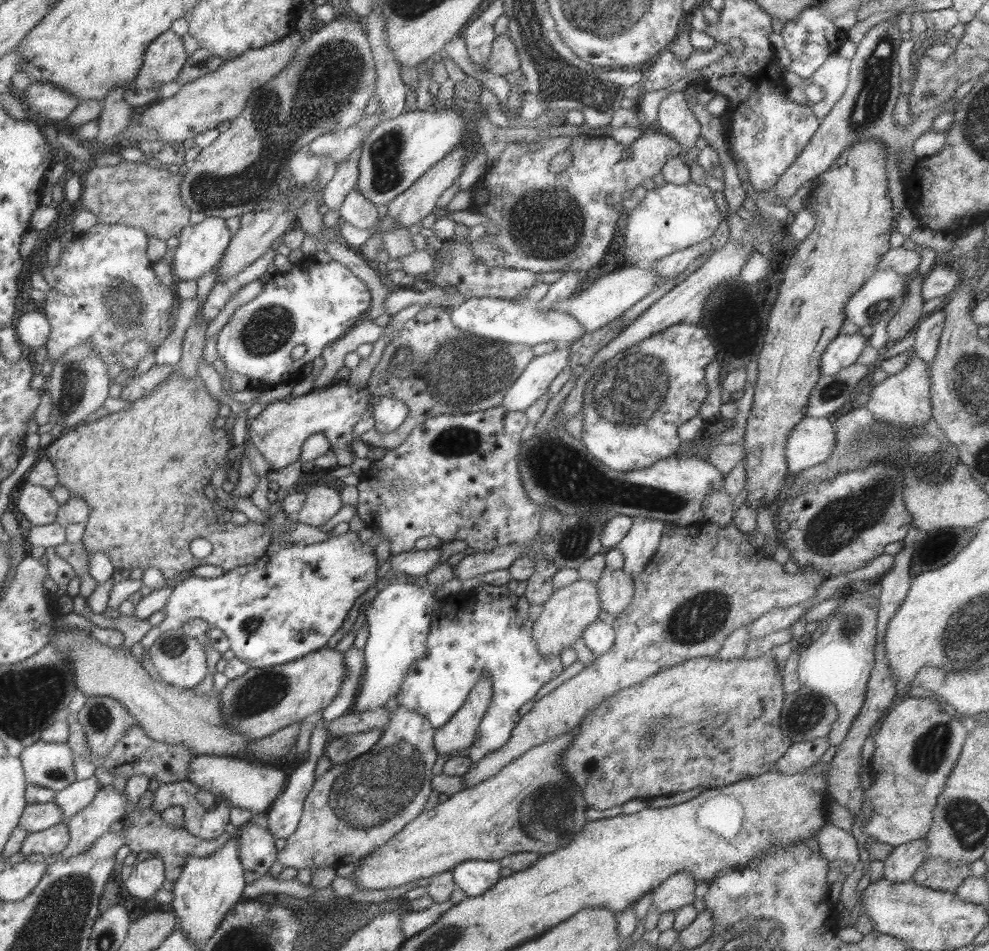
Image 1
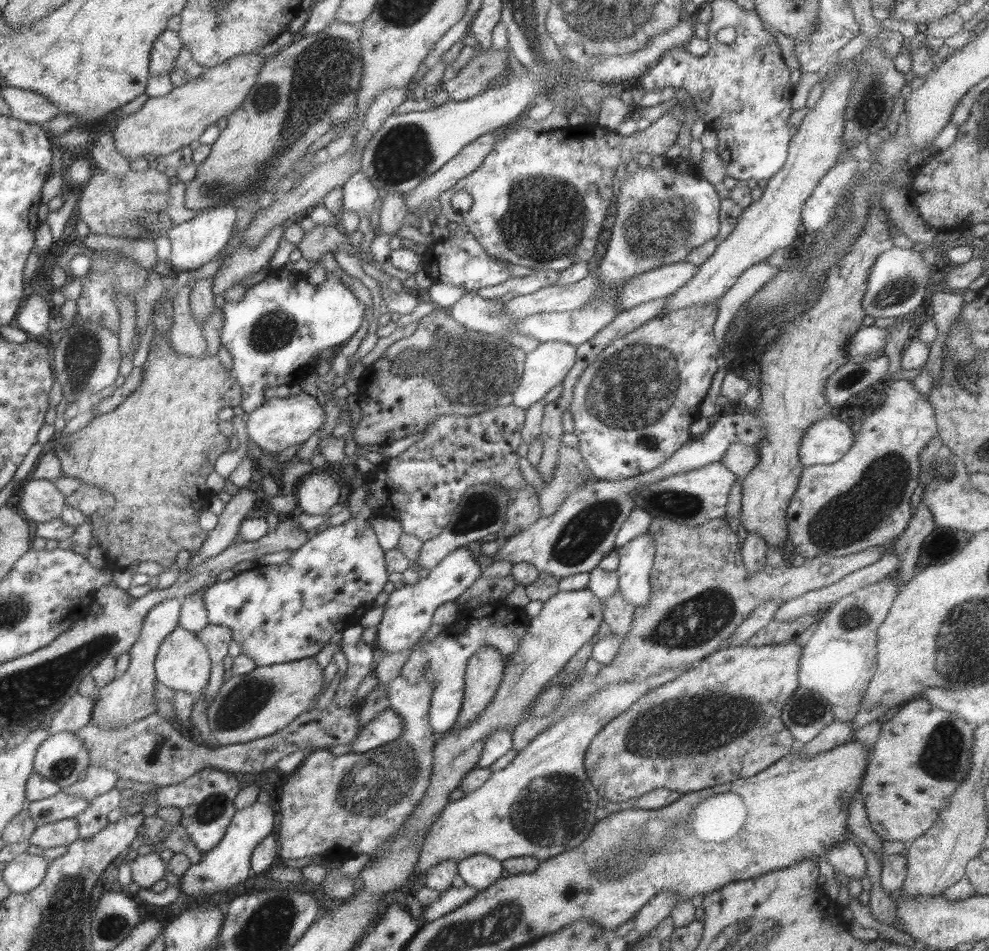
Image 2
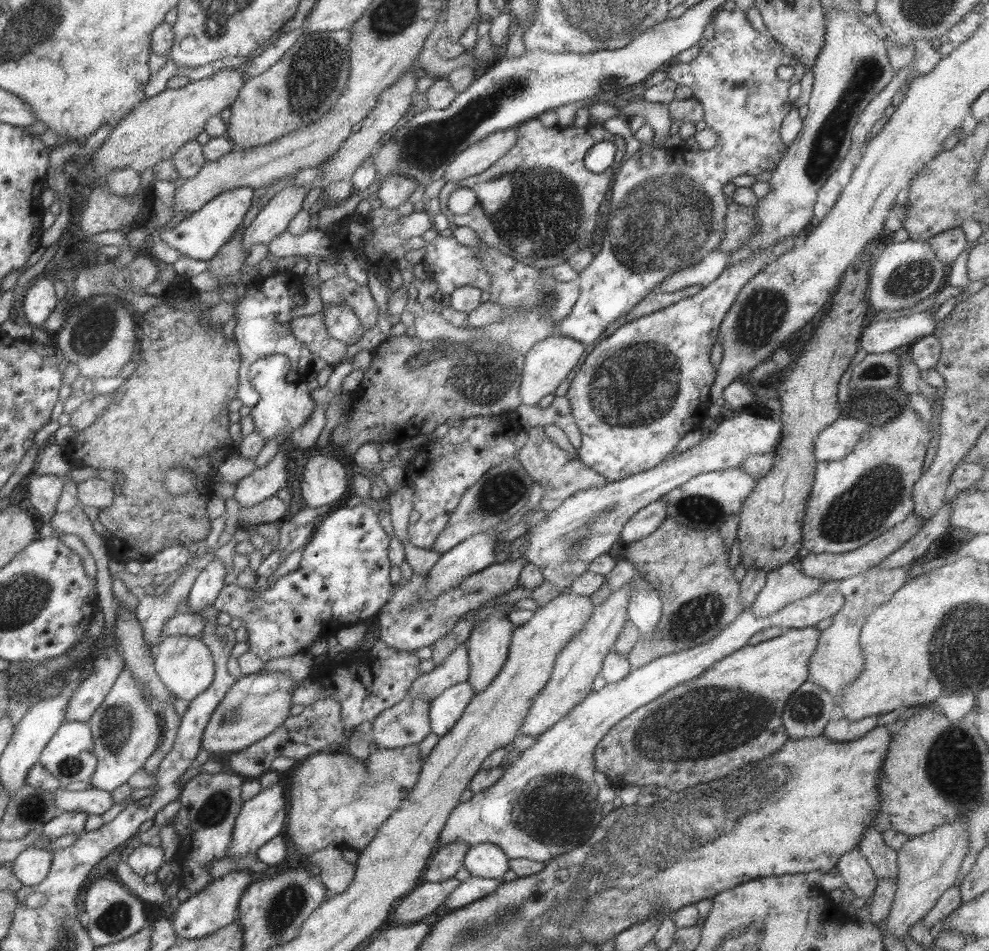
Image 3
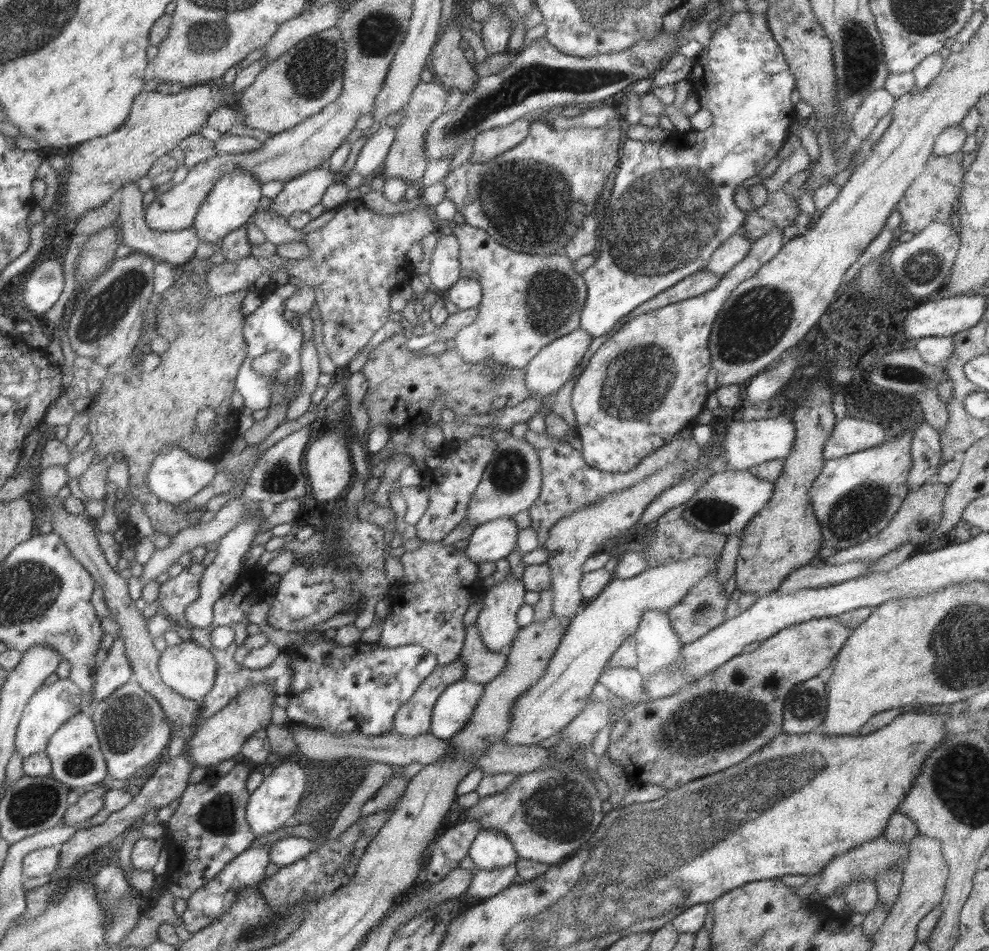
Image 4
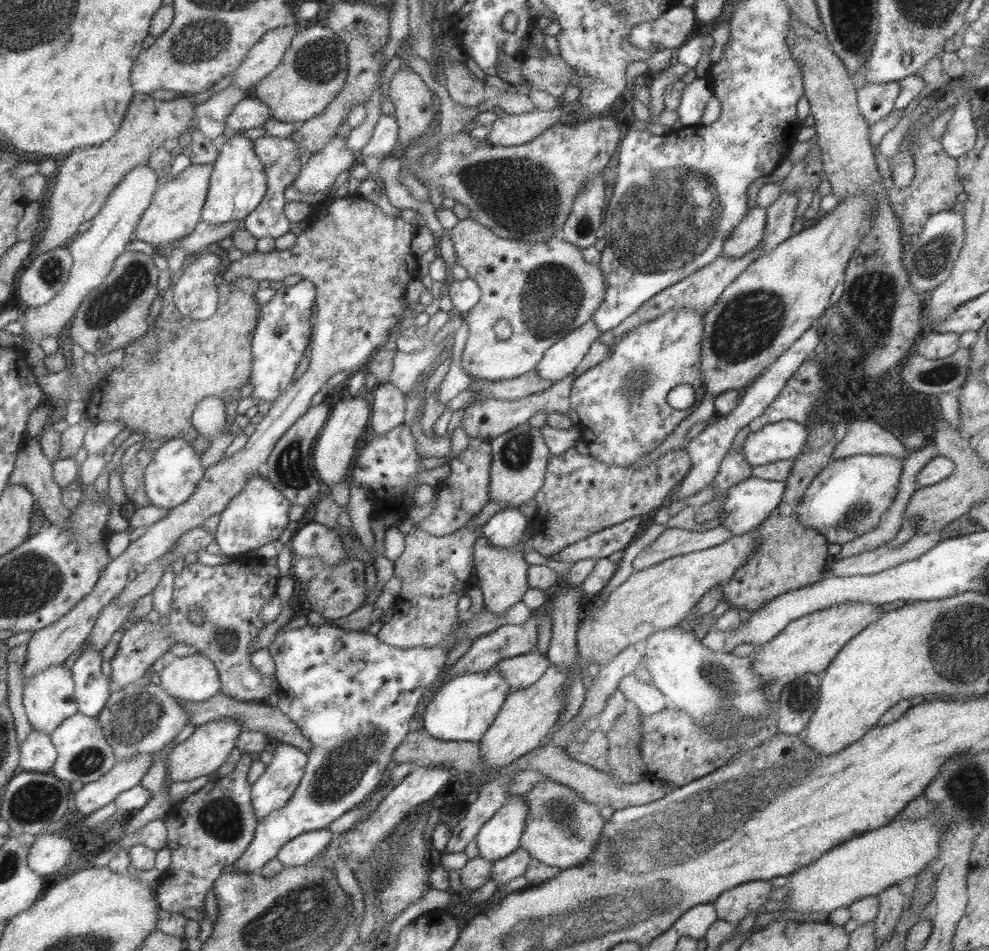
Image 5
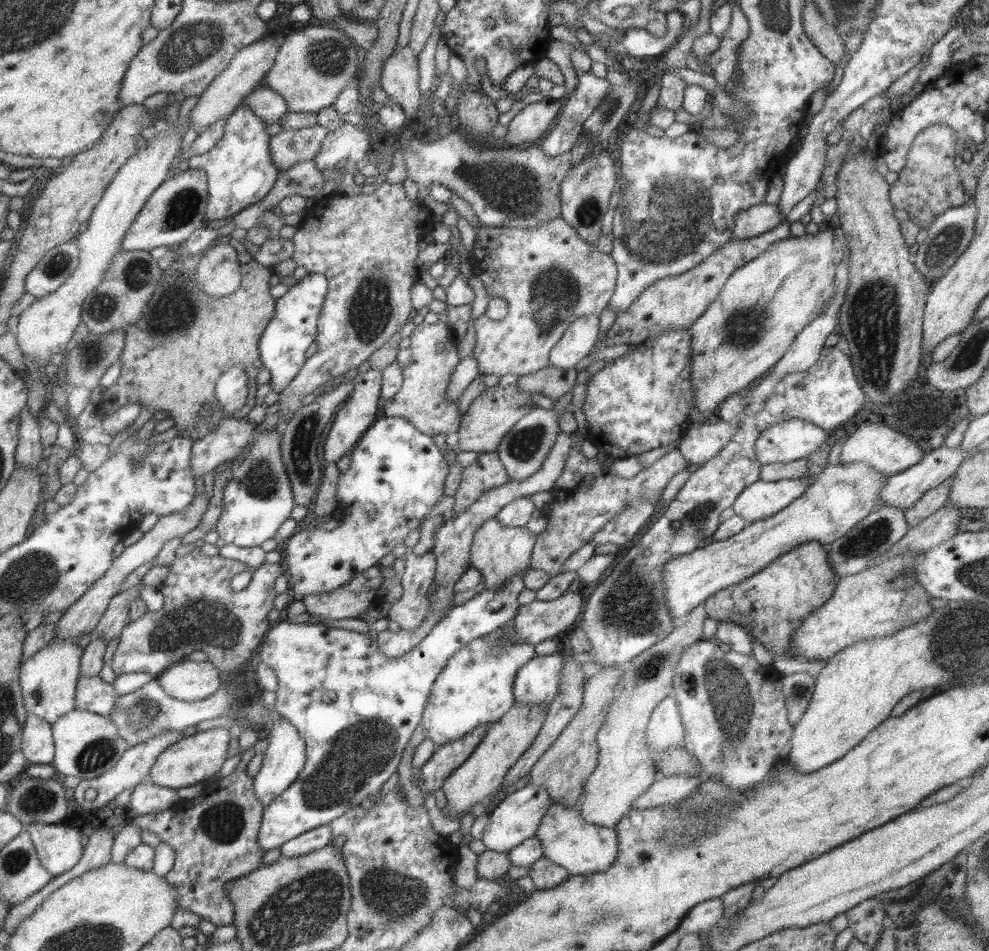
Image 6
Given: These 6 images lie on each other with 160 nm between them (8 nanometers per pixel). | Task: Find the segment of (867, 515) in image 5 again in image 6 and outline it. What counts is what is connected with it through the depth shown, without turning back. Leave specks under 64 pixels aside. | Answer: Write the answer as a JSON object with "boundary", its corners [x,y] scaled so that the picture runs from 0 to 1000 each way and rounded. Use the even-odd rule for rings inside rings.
{"boundary":[[[872,486],[848,487],[844,490],[834,489],[834,492],[826,498],[826,503],[816,513],[803,524],[794,534],[753,552],[747,560],[731,569],[719,569],[713,574],[701,577],[695,583],[677,587],[672,591],[667,601],[672,621],[672,637],[676,648],[685,655],[700,639],[712,633],[712,631],[723,625],[726,620],[745,614],[757,608],[760,604],[767,601],[778,591],[790,586],[794,579],[811,573],[813,570],[826,569],[831,573],[840,572],[846,566],[853,565],[868,549],[871,549],[883,535],[890,530],[888,522],[894,514],[896,502],[888,497],[881,489]]]}

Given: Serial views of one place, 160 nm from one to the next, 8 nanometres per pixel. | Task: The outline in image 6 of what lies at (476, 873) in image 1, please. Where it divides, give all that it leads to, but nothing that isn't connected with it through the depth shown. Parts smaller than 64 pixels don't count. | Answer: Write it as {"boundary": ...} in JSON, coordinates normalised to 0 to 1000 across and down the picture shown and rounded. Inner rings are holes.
{"boundary":[[[531,825],[526,831],[513,835],[499,851],[493,855],[493,863],[488,870],[485,883],[490,893],[501,896],[513,896],[527,887],[532,881],[540,879],[549,855],[557,845],[557,839],[551,830],[541,825]]]}

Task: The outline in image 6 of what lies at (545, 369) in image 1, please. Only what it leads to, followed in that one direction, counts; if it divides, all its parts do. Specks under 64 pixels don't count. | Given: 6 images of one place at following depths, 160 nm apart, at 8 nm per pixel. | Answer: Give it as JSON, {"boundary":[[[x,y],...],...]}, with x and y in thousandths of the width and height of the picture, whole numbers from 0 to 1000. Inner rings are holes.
{"boundary":[[[598,330],[579,338],[557,365],[554,383],[567,389],[579,388],[603,363],[607,351],[606,336],[606,331]]]}

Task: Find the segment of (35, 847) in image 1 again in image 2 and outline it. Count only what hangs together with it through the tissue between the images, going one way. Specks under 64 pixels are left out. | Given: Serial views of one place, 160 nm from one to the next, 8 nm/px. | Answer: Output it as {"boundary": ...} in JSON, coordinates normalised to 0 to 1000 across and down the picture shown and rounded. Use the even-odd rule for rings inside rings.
{"boundary":[[[65,860],[36,870],[28,881],[29,887],[39,892],[69,890],[79,881],[79,869],[75,860]]]}

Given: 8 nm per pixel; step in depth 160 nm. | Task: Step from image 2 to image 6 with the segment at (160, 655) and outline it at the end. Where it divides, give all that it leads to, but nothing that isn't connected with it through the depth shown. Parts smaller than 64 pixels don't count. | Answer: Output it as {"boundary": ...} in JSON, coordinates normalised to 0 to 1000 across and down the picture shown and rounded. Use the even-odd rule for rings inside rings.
{"boundary":[[[189,692],[172,698],[157,714],[167,730],[187,738],[213,732],[226,716],[210,694],[198,696]]]}

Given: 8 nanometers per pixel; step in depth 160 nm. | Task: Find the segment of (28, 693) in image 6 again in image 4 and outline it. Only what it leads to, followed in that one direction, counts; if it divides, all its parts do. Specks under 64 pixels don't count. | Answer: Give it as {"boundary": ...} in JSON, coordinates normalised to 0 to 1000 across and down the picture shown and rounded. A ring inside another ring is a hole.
{"boundary":[[[69,713],[58,714],[52,720],[42,720],[26,738],[19,756],[14,780],[14,789],[23,796],[44,791],[50,776],[62,764],[71,753],[82,749],[81,723]]]}

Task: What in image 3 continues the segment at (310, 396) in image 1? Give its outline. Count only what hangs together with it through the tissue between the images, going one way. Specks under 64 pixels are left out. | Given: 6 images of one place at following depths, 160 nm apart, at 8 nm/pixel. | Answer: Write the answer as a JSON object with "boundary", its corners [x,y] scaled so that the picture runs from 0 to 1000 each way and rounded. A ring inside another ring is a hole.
{"boundary":[[[286,372],[267,374],[252,386],[252,403],[262,416],[261,423],[254,428],[252,437],[255,440],[257,453],[268,465],[285,454],[289,454],[293,458],[298,450],[306,448],[308,442],[314,437],[316,428],[322,426],[313,419],[310,401],[305,399],[299,403],[289,402],[292,386],[292,377]]]}

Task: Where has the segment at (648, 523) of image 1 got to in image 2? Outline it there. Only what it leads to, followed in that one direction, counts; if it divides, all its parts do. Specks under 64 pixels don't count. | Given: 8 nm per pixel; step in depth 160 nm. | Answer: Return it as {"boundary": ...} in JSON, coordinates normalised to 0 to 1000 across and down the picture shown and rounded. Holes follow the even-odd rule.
{"boundary":[[[655,560],[623,575],[625,581],[625,621],[641,638],[650,638],[657,626],[656,603],[663,574]]]}

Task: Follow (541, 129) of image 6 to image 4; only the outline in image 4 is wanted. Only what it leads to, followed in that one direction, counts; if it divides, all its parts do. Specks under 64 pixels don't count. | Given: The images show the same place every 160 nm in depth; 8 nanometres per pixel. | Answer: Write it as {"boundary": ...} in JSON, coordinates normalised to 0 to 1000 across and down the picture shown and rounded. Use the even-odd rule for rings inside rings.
{"boundary":[[[529,123],[511,132],[503,132],[489,137],[480,143],[473,170],[478,172],[498,168],[523,154],[533,143],[537,126]]]}

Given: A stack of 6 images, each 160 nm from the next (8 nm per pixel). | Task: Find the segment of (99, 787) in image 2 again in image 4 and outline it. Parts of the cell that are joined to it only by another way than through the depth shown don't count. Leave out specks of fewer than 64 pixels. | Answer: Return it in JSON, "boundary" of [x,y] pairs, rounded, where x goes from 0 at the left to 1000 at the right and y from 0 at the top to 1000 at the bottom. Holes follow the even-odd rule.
{"boundary":[[[134,714],[98,738],[92,755],[99,787],[108,807],[107,814],[116,820],[126,820],[140,809],[162,799],[175,770],[175,761],[170,758],[159,736]]]}

